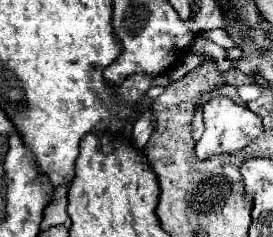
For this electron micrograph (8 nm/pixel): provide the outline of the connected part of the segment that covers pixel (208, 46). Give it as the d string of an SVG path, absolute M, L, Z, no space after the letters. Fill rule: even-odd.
M196 35L188 47L188 55L210 55L216 59L218 69L220 71L228 71L230 69L230 59L226 59L226 49L222 49L220 45L216 45L214 41Z

